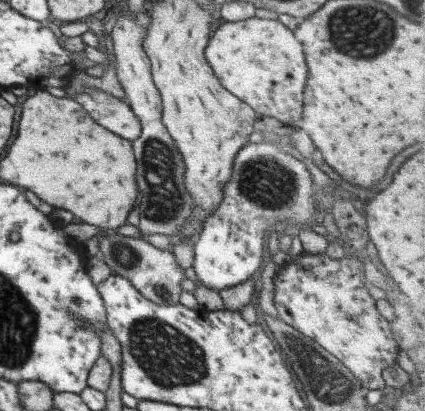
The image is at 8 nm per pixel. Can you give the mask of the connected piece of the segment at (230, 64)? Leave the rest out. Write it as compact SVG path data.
M251 17L240 22L220 24L204 49L206 63L218 82L236 98L245 102L258 117L271 116L288 127L298 126L302 112L302 88L306 80L306 64L302 58L302 46L294 40L292 32L277 20L261 20Z

